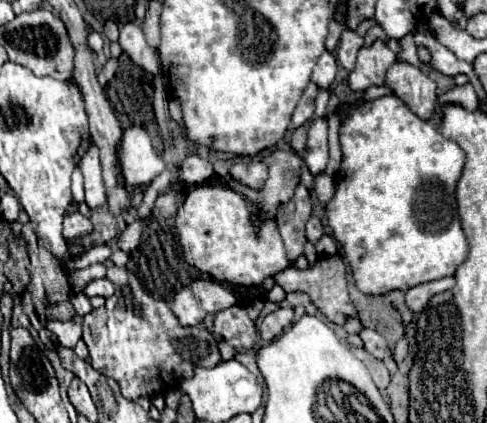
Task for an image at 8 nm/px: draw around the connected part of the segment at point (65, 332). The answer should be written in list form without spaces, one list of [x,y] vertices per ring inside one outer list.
[[[75,316],[69,322],[61,322],[57,318],[41,318],[41,322],[43,326],[47,326],[47,330],[51,330],[57,336],[59,344],[67,348],[73,348],[81,338],[81,322],[83,322],[81,316]]]

